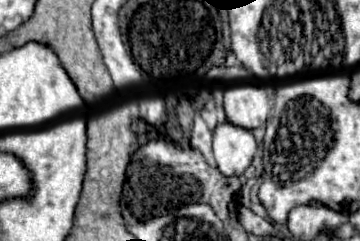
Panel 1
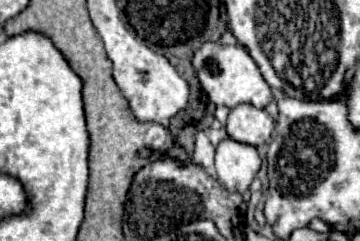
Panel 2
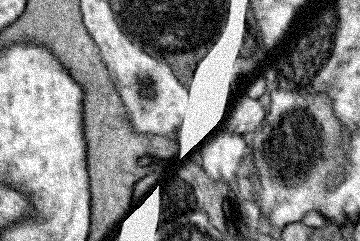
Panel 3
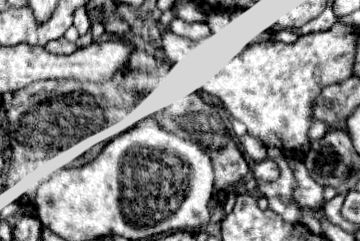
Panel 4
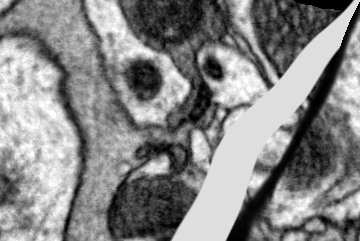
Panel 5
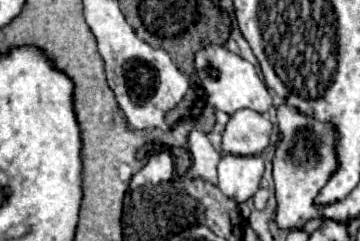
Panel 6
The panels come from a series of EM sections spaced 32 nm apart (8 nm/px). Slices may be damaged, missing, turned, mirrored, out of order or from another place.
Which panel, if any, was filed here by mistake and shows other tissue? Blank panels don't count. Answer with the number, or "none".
4

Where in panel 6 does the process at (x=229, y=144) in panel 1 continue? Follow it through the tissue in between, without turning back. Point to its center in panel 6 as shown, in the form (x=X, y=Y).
(x=239, y=177)

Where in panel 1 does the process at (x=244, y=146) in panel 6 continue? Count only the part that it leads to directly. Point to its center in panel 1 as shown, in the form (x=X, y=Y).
(x=247, y=107)

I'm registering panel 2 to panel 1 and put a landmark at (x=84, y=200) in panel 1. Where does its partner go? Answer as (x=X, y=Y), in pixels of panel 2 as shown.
(x=88, y=221)

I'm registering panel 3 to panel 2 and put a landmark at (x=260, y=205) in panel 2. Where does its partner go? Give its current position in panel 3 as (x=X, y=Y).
(x=250, y=195)

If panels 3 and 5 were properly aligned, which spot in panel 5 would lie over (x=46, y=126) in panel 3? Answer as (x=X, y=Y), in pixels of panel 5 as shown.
(x=30, y=106)

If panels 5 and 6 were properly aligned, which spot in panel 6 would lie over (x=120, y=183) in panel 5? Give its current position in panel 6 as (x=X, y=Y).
(x=126, y=188)

